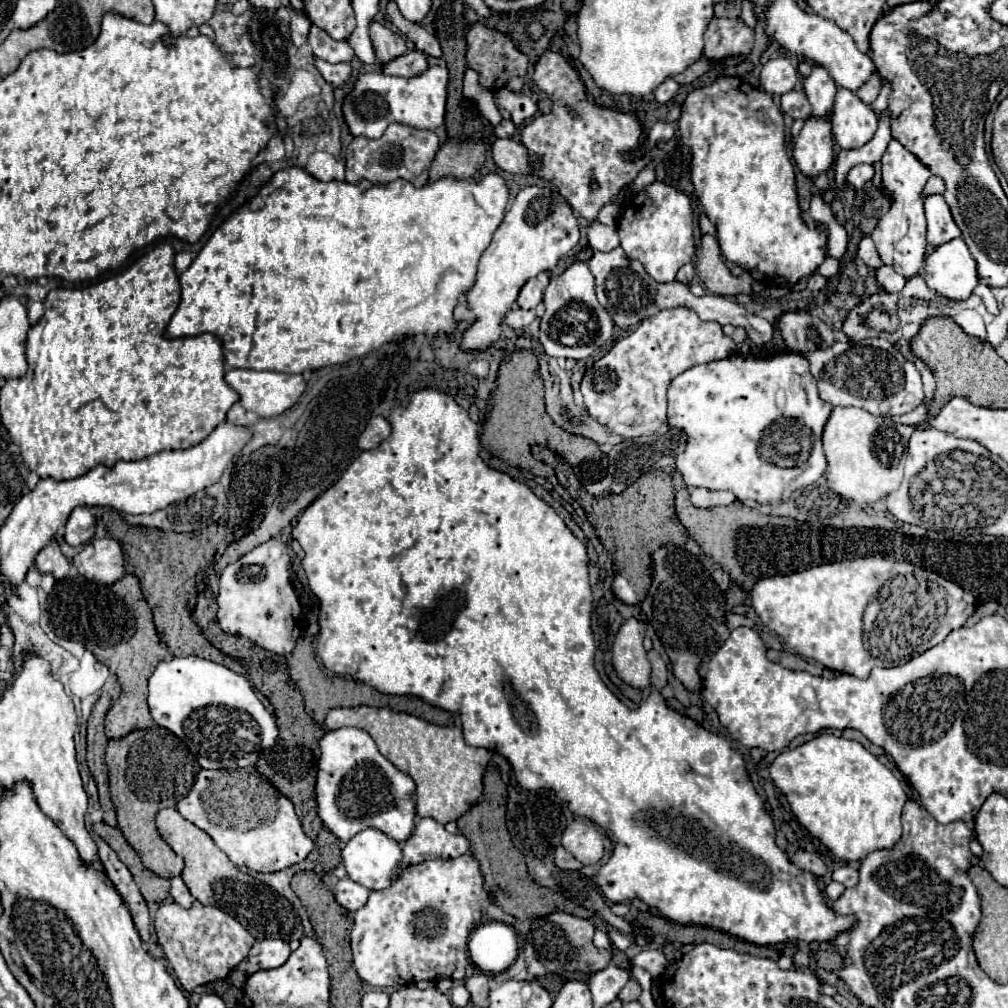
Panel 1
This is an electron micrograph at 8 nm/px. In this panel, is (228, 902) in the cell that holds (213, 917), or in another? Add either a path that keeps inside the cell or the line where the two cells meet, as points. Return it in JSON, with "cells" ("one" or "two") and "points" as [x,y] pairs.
{"cells":"two","points":[[195,900],[203,904],[219,907],[222,911],[235,917],[246,928],[246,931],[257,940]]}

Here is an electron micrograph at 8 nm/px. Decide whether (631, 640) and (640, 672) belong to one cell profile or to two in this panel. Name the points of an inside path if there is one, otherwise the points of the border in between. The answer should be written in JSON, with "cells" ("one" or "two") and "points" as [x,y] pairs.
{"cells":"one","points":[[641,656]]}

